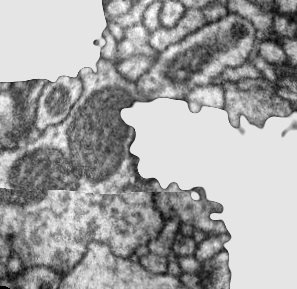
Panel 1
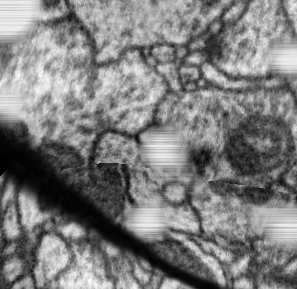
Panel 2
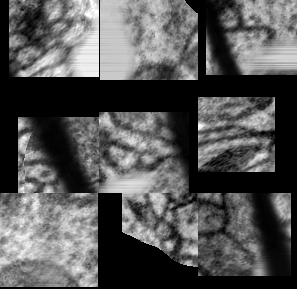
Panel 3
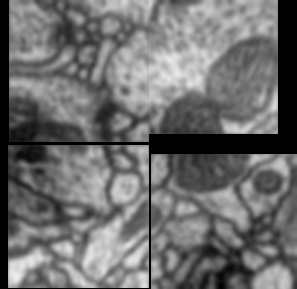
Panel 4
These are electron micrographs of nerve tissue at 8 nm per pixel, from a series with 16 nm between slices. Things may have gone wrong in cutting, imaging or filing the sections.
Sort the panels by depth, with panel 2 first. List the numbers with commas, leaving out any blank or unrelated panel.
2, 1, 4, 3

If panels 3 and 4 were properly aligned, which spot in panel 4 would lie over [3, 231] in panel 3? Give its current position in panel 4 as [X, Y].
[173, 57]

